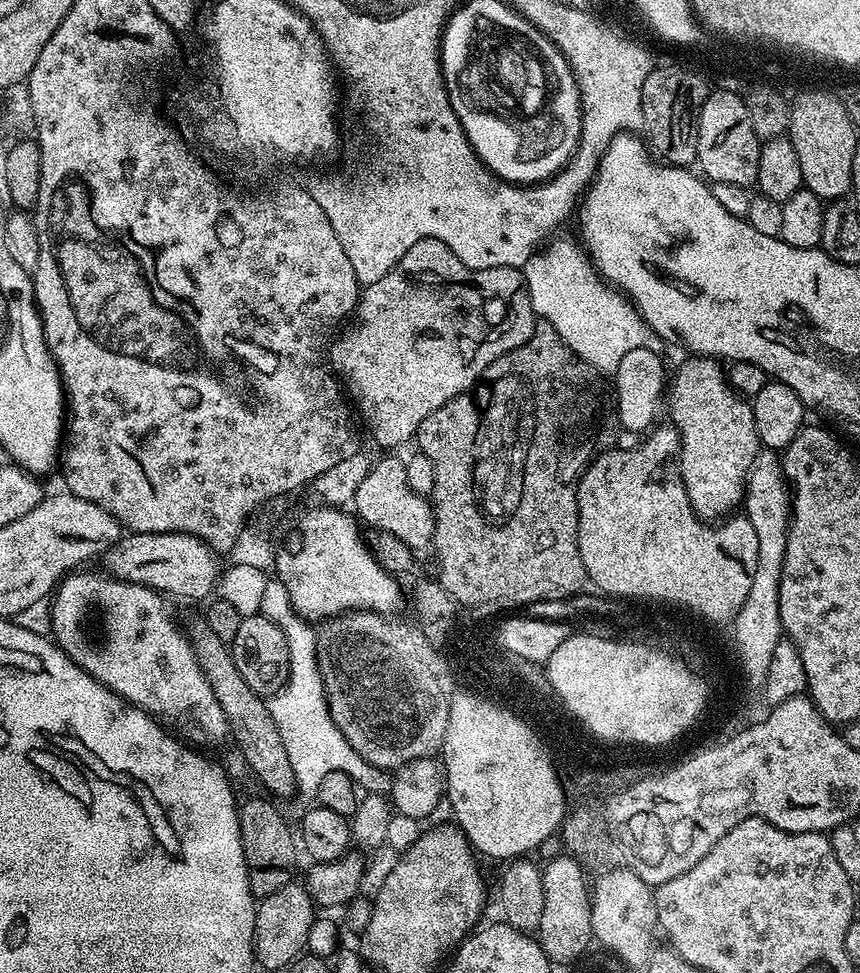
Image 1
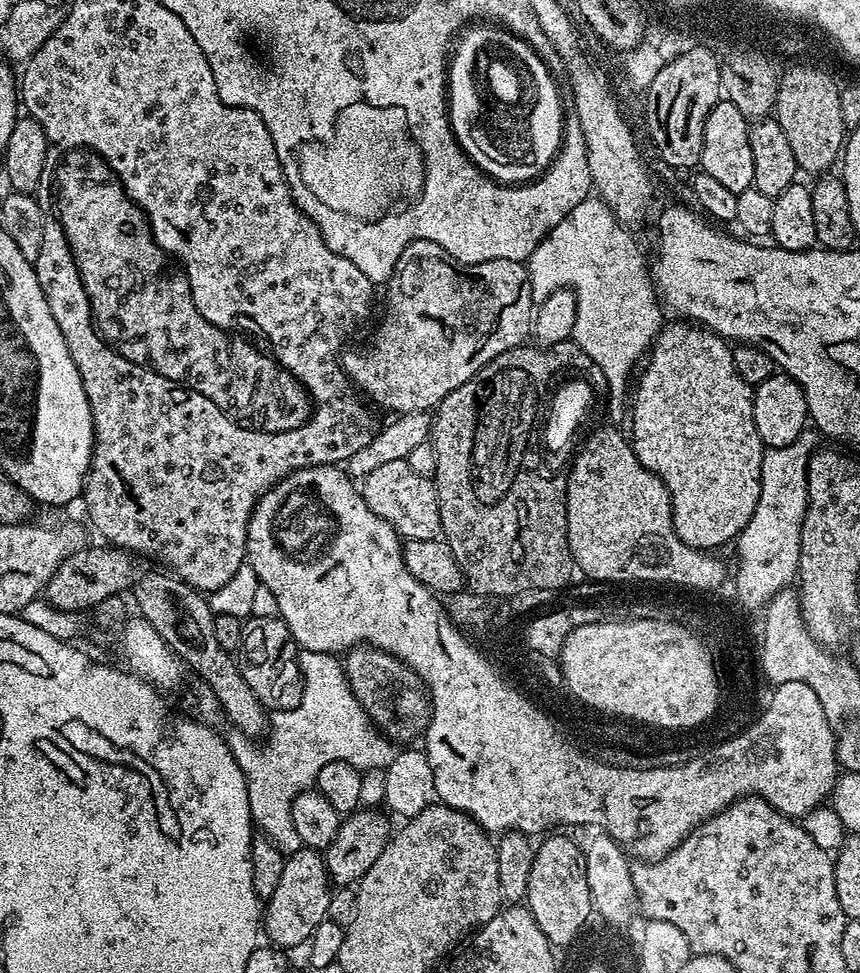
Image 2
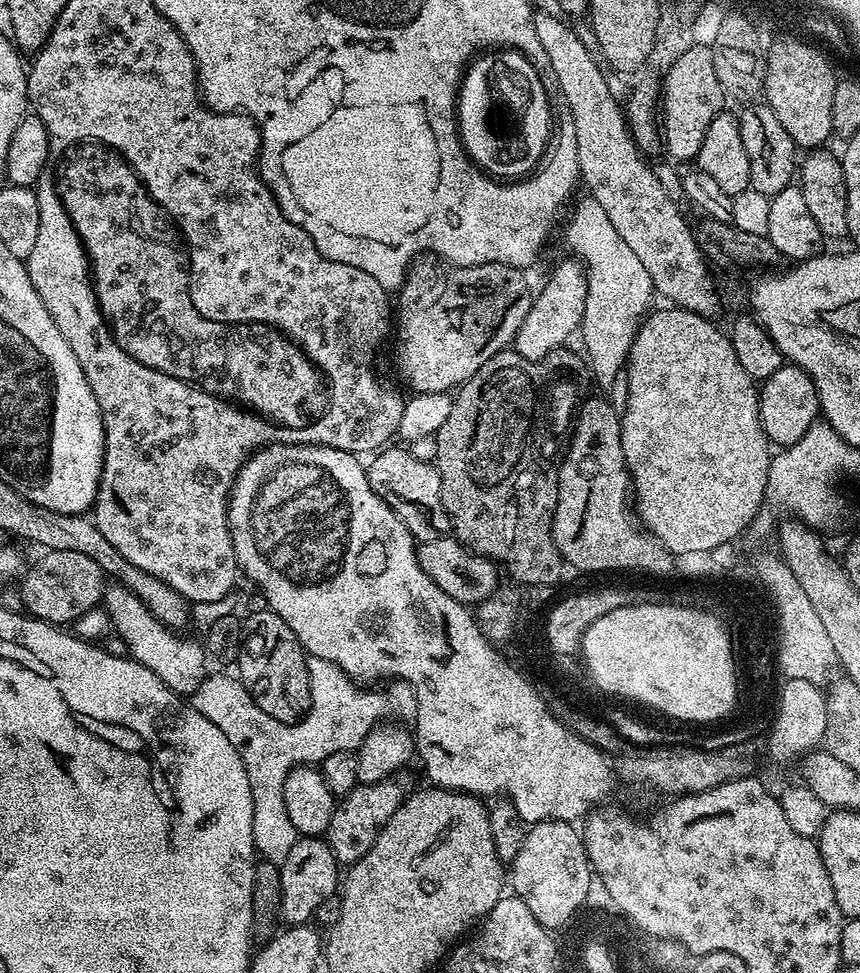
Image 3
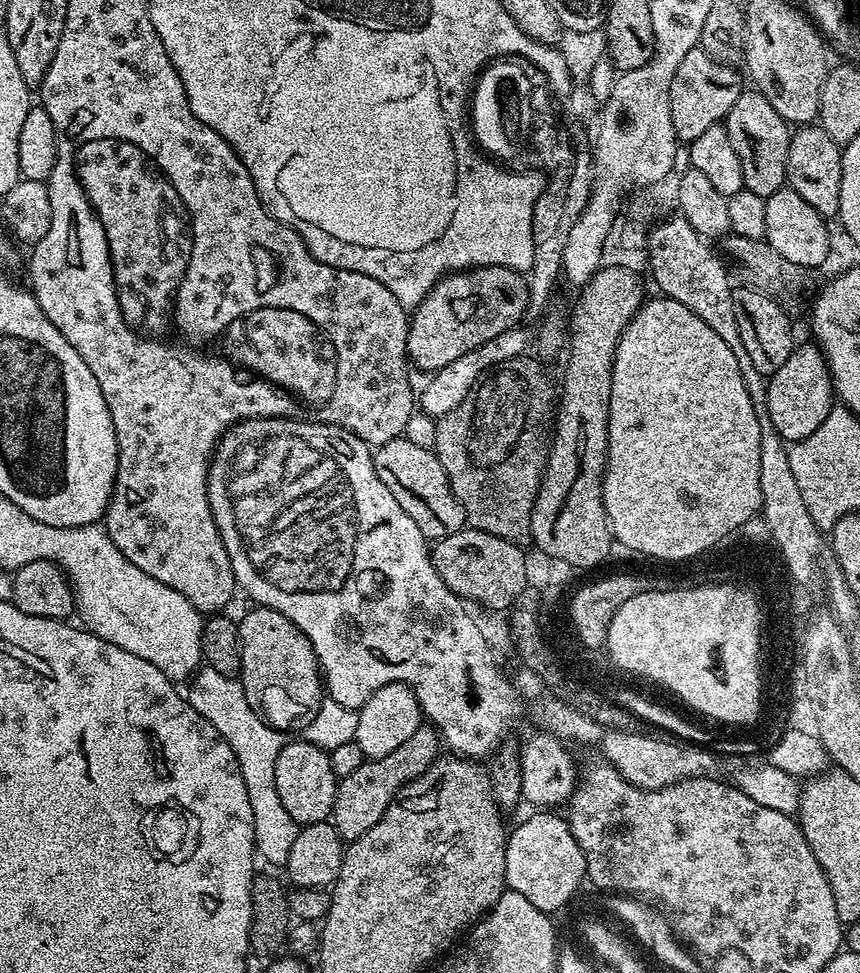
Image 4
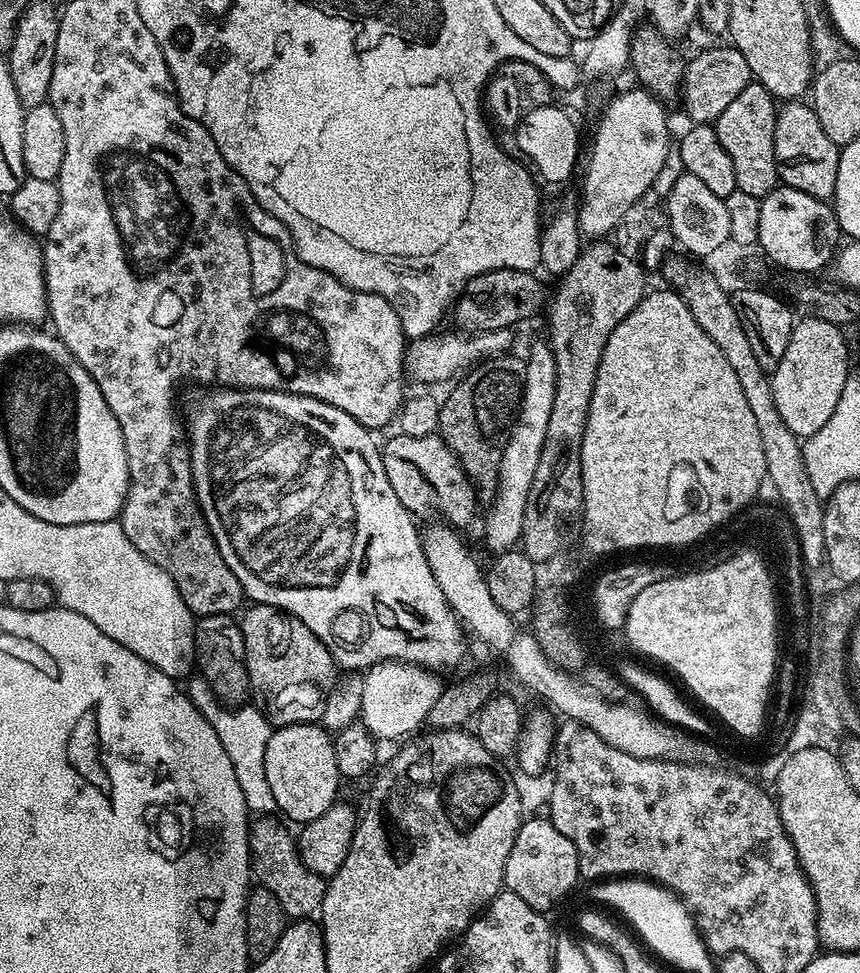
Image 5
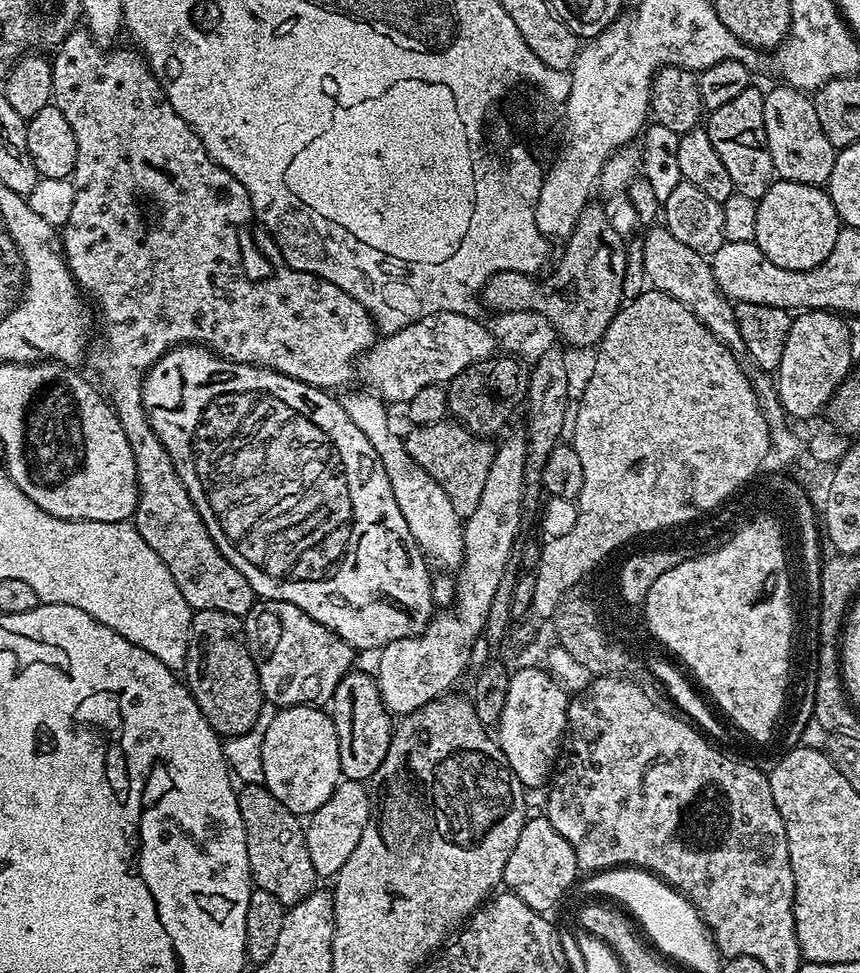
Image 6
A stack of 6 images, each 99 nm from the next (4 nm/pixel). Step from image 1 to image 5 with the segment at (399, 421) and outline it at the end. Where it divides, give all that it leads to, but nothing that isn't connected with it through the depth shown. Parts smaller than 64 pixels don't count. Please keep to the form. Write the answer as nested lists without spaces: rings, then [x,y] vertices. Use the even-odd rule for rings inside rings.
[[[494,270],[483,272],[464,287],[454,301],[457,329],[468,334],[493,332],[499,328],[512,328],[519,320],[528,320],[540,308],[540,284],[532,272],[522,270]]]

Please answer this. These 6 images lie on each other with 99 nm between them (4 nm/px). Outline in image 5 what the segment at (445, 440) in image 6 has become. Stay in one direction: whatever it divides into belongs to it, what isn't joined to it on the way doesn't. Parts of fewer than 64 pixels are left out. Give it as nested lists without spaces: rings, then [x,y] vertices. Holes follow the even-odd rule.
[[[439,434],[422,438],[395,435],[382,444],[380,457],[386,478],[390,478],[390,486],[394,486],[394,494],[398,494],[400,504],[406,506],[413,517],[421,518],[427,512],[437,512],[443,523],[464,530],[476,516],[478,489],[469,480],[458,457]]]

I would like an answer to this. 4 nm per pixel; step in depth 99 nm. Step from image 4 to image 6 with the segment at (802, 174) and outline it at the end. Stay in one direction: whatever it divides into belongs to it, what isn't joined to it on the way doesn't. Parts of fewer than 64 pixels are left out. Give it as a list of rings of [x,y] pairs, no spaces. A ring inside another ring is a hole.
[[[787,82],[764,92],[762,115],[766,121],[766,142],[772,159],[772,171],[779,179],[817,186],[827,185],[834,170],[837,148],[826,138],[818,114],[807,91],[793,88]]]

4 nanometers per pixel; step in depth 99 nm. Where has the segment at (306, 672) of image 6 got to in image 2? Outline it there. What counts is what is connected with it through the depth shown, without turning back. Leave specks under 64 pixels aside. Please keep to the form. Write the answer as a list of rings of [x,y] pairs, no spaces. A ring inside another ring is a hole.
[[[253,614],[243,621],[243,626],[238,653],[240,672],[265,709],[273,708],[276,714],[292,711],[300,704],[306,679],[305,673],[300,673],[301,653],[296,640],[283,620],[272,614]]]

